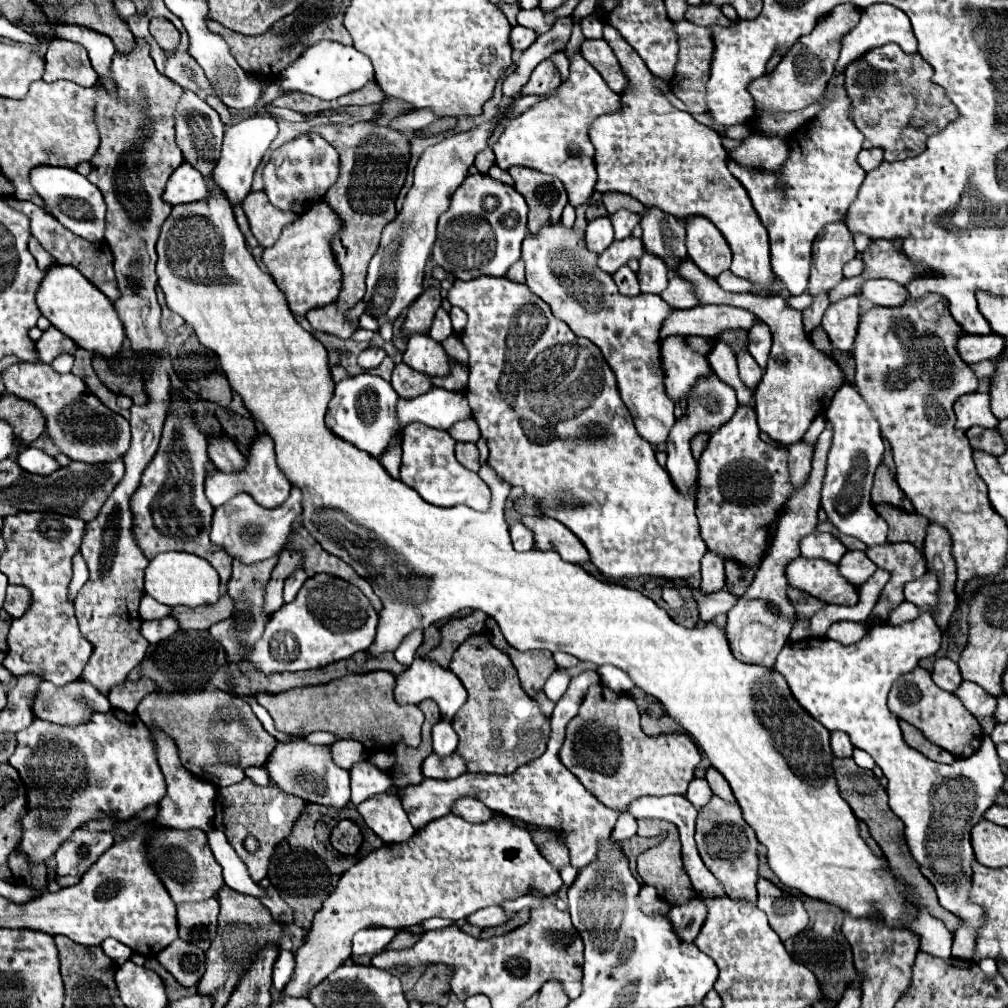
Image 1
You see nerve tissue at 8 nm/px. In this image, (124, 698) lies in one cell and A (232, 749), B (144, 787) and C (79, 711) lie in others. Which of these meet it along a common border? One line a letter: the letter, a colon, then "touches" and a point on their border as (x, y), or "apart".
A: touches (142, 698)
B: touches (123, 711)
C: touches (109, 701)

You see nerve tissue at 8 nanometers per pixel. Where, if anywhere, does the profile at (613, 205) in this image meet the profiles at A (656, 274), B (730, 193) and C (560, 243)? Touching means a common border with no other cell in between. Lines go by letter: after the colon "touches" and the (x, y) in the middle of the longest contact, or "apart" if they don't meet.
A: apart
B: touches (626, 194)
C: apart

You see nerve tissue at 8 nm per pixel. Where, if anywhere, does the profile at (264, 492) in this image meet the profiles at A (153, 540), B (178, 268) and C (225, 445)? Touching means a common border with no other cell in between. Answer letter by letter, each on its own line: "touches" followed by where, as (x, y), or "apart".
A: touches (205, 493)
B: touches (275, 453)
C: touches (234, 470)

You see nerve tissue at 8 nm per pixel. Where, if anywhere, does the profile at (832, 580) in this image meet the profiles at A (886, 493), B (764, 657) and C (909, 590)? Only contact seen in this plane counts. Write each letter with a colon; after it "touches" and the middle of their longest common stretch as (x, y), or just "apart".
A: apart
B: touches (785, 573)
C: apart

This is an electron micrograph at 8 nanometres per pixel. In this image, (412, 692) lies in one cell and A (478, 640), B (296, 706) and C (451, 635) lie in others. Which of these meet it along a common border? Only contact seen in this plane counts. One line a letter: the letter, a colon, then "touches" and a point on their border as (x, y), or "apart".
A: touches (464, 689)
B: touches (396, 700)
C: touches (436, 663)

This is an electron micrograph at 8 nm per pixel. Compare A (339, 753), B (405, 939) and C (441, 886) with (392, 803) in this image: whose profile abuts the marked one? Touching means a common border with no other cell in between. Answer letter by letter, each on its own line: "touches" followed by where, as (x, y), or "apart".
A: apart
B: apart
C: touches (400, 843)

